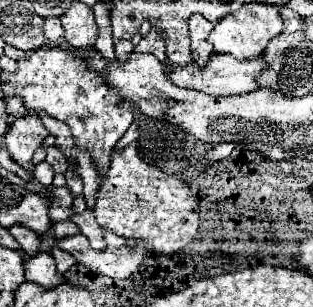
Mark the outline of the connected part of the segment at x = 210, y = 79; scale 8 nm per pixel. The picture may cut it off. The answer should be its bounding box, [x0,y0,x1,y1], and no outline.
[170,55,264,95]

